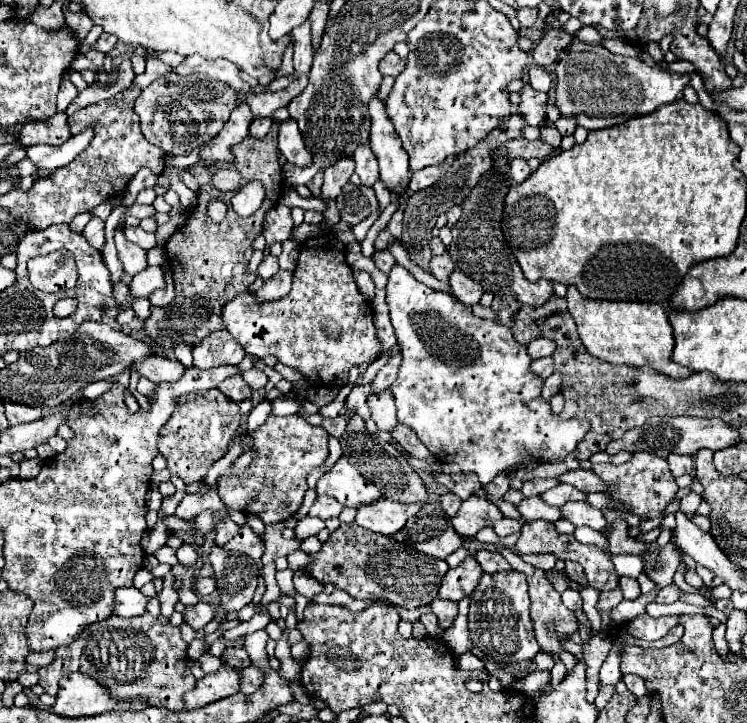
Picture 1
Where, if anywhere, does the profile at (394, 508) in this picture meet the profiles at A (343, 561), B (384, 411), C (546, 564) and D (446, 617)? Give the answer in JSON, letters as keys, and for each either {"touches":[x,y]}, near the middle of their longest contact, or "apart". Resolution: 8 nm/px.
{"A":{"touches":[370,530]},"B":"apart","C":"apart","D":"apart"}

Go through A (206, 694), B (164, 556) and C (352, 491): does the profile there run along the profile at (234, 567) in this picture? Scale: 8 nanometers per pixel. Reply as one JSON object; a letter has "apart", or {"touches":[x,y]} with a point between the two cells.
{"A":"apart","B":"apart","C":"apart"}

